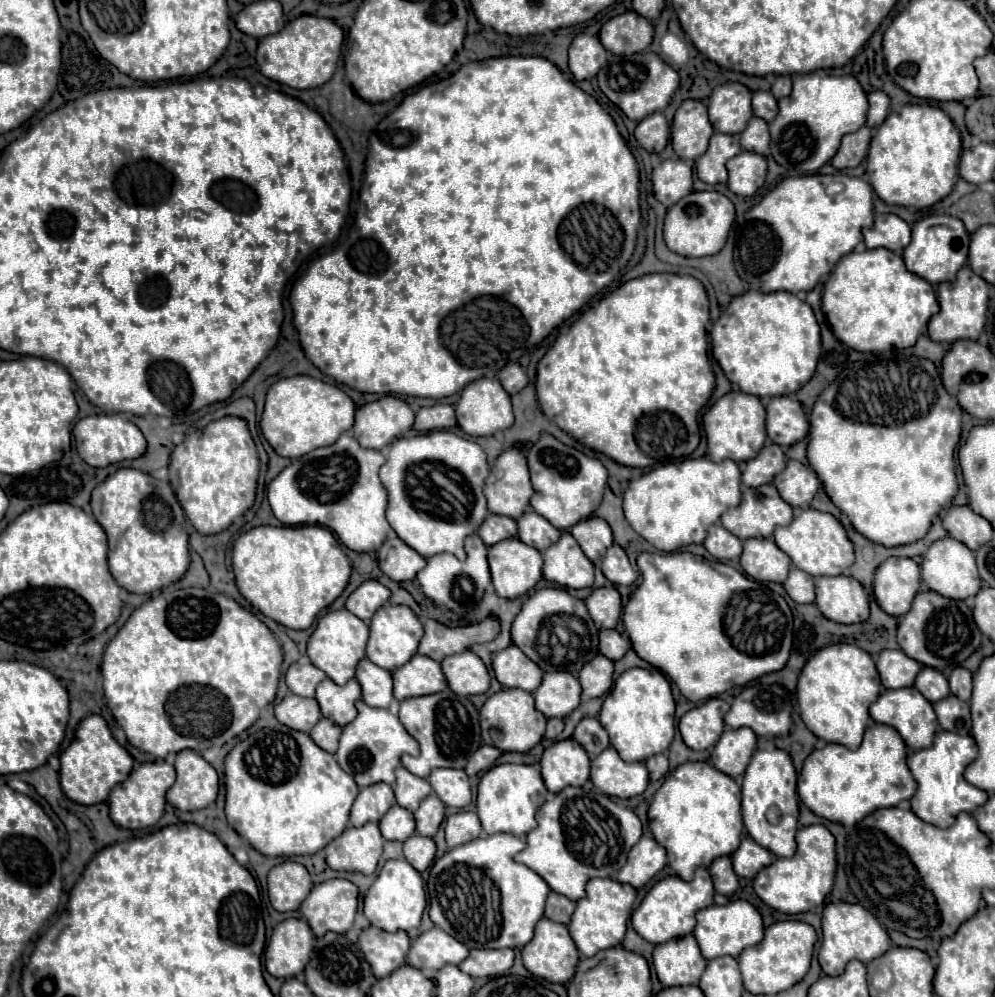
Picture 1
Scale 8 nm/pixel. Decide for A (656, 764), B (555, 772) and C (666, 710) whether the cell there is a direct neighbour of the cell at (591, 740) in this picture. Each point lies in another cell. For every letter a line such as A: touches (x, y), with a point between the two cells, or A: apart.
A: apart
B: touches (582, 747)
C: touches (605, 730)

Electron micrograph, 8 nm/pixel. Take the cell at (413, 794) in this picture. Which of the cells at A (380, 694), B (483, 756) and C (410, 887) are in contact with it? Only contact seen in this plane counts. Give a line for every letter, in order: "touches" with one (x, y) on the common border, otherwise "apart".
A: apart
B: apart
C: apart

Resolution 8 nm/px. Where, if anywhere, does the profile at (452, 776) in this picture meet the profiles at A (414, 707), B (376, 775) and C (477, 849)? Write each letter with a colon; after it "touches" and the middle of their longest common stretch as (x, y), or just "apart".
A: touches (444, 767)
B: apart
C: apart

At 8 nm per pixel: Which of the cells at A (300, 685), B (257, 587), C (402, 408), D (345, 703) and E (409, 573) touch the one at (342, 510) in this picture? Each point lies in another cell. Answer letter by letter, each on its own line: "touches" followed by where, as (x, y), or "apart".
A: apart
B: touches (321, 526)
C: touches (364, 446)
D: apart
E: touches (382, 544)

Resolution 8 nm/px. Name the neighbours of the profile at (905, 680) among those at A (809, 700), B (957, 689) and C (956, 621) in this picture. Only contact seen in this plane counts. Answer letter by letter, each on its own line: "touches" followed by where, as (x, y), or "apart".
A: touches (878, 674)
B: apart
C: touches (912, 658)

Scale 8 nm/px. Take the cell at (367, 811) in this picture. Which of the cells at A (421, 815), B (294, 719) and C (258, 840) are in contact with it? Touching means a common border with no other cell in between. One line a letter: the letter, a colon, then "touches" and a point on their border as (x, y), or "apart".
A: apart
B: apart
C: touches (351, 806)

